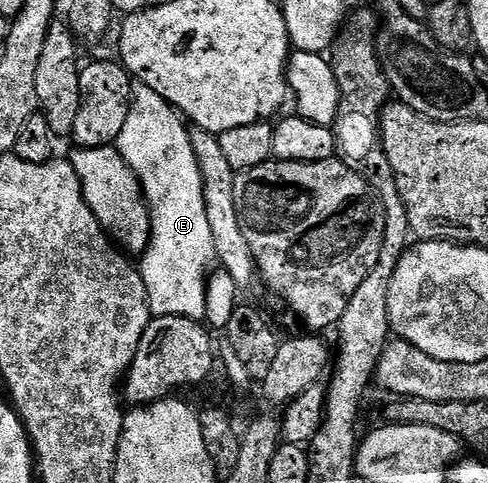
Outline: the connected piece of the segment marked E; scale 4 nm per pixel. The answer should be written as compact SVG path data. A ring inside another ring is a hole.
M138 84L128 122L124 122L124 130L120 130L116 147L138 175L142 195L150 206L154 230L150 234L150 247L141 253L140 271L151 313L205 321L207 281L219 258L204 204L202 170L187 121L177 108L160 98L156 90Z

